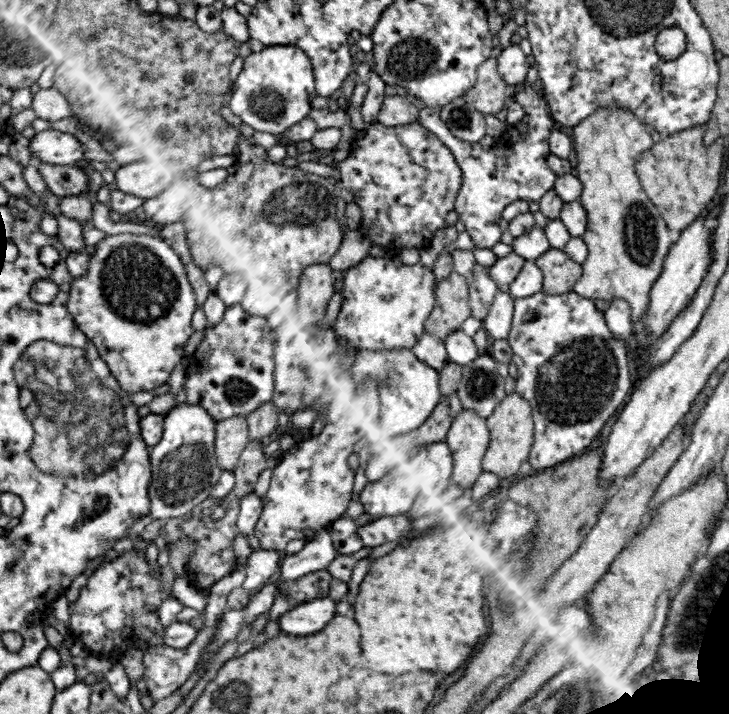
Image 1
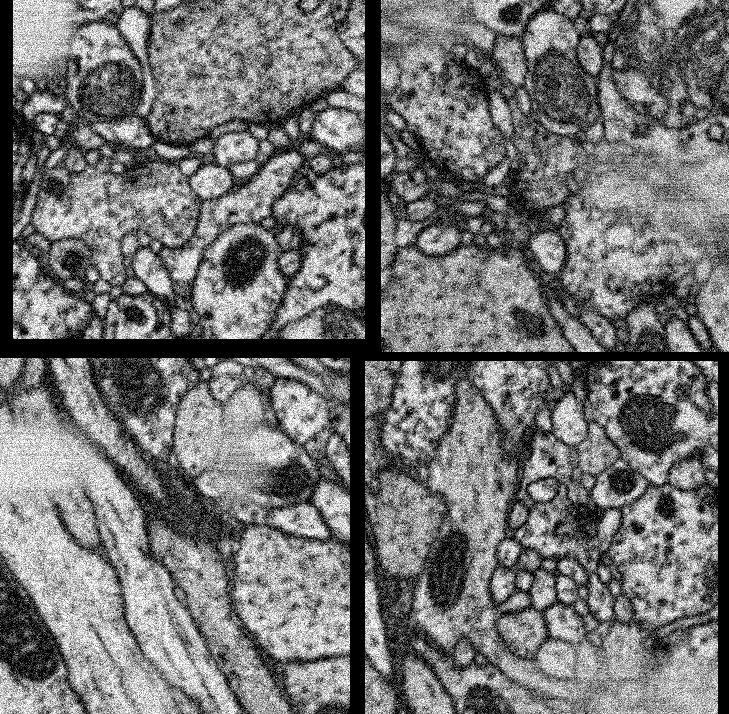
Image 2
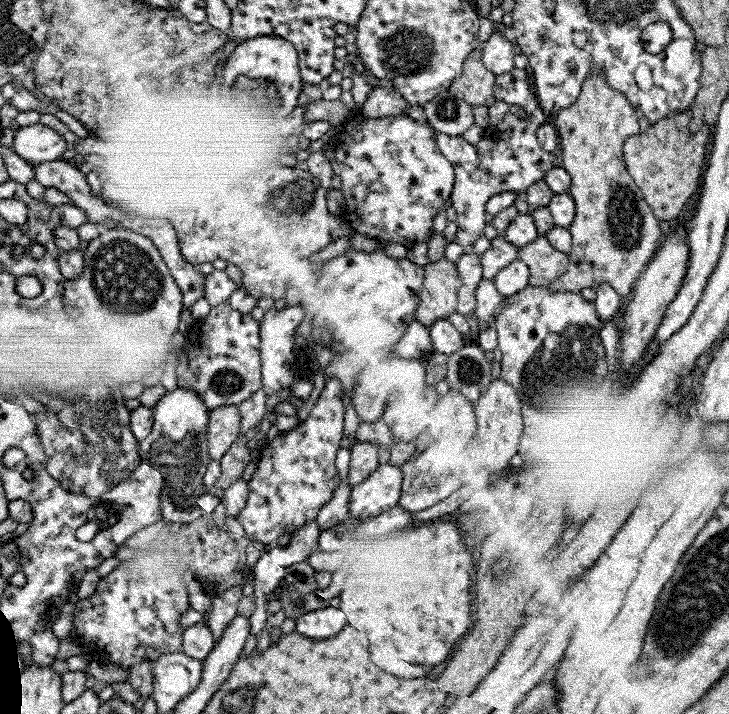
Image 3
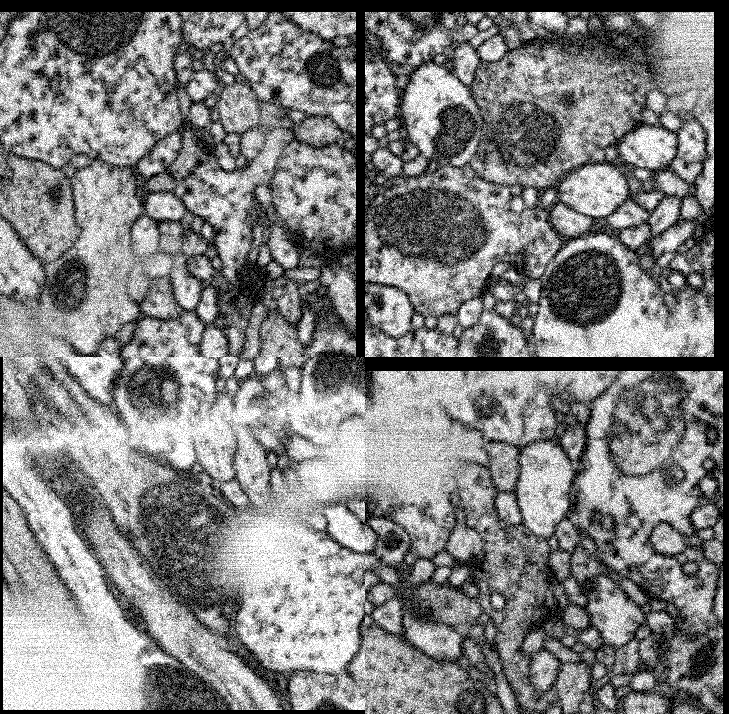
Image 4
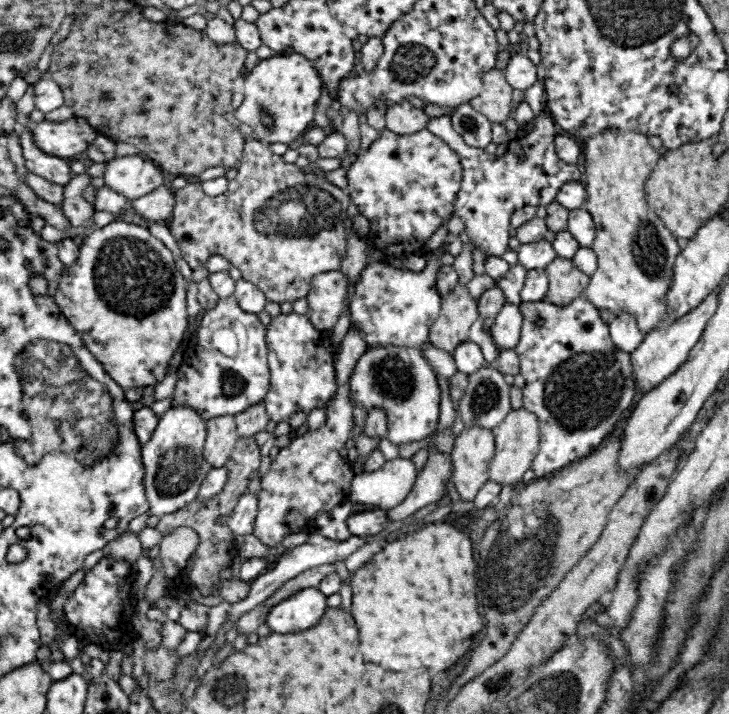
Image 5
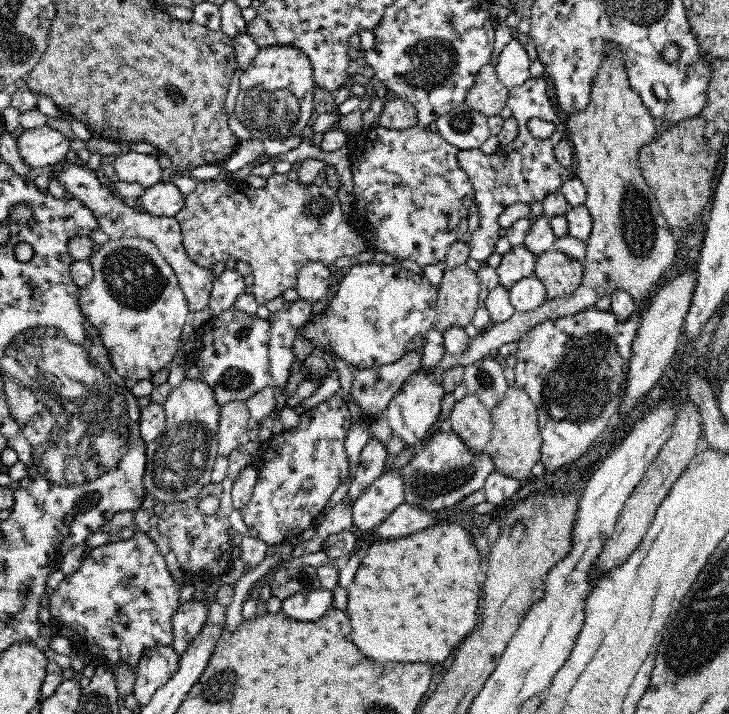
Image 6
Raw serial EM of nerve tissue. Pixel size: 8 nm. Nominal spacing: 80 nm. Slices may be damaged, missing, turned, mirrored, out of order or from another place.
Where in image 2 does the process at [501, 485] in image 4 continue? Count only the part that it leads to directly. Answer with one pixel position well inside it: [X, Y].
[507, 55]

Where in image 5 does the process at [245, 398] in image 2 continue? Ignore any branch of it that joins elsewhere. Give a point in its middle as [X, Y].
[472, 451]

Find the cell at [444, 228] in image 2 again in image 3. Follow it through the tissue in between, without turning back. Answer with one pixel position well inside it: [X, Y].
[324, 623]

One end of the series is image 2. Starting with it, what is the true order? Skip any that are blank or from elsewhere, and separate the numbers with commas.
2, 6, 3, 1, 5, 4

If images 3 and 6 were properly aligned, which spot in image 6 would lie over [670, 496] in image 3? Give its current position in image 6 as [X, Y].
[687, 509]

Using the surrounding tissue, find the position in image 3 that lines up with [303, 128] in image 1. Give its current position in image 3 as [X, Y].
[292, 121]

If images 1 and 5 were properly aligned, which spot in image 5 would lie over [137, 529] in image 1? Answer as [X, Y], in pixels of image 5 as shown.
[131, 523]

